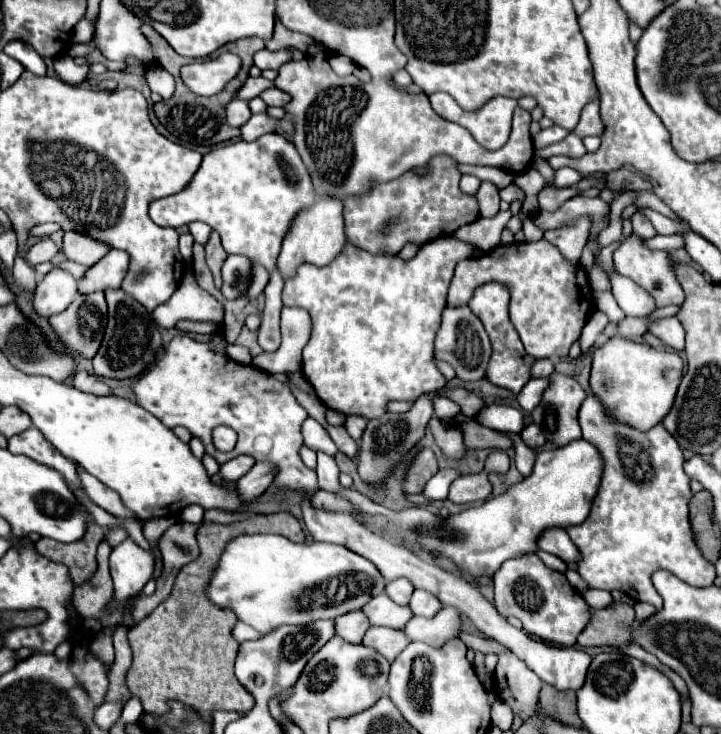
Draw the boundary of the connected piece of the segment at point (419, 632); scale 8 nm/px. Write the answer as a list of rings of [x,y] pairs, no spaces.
[[[443,606],[433,618],[413,616],[405,626],[405,632],[411,640],[427,642],[429,646],[443,646],[447,640],[457,638],[461,632],[461,614],[451,606]]]

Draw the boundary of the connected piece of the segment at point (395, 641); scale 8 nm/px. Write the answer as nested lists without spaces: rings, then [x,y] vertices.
[[[373,626],[373,628],[367,630],[367,634],[363,638],[363,644],[375,648],[389,662],[393,662],[403,652],[403,648],[407,648],[407,644],[411,644],[411,640],[407,640],[407,636],[405,636],[403,630]]]

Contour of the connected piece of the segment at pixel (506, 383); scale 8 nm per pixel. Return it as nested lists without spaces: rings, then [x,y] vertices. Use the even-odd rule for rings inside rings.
[[[483,284],[479,290],[475,290],[469,308],[475,312],[475,316],[483,322],[489,338],[491,338],[491,346],[493,346],[493,356],[489,360],[487,366],[487,378],[501,388],[509,388],[515,394],[527,384],[529,380],[529,370],[531,364],[535,362],[523,348],[519,334],[515,332],[511,320],[509,320],[509,290],[503,284]]]

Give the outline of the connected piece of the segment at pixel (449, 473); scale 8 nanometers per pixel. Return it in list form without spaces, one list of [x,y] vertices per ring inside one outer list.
[[[439,470],[429,482],[427,486],[423,488],[423,494],[429,498],[429,500],[445,500],[447,498],[447,492],[449,492],[449,486],[451,482],[457,478],[457,472],[455,470]]]

